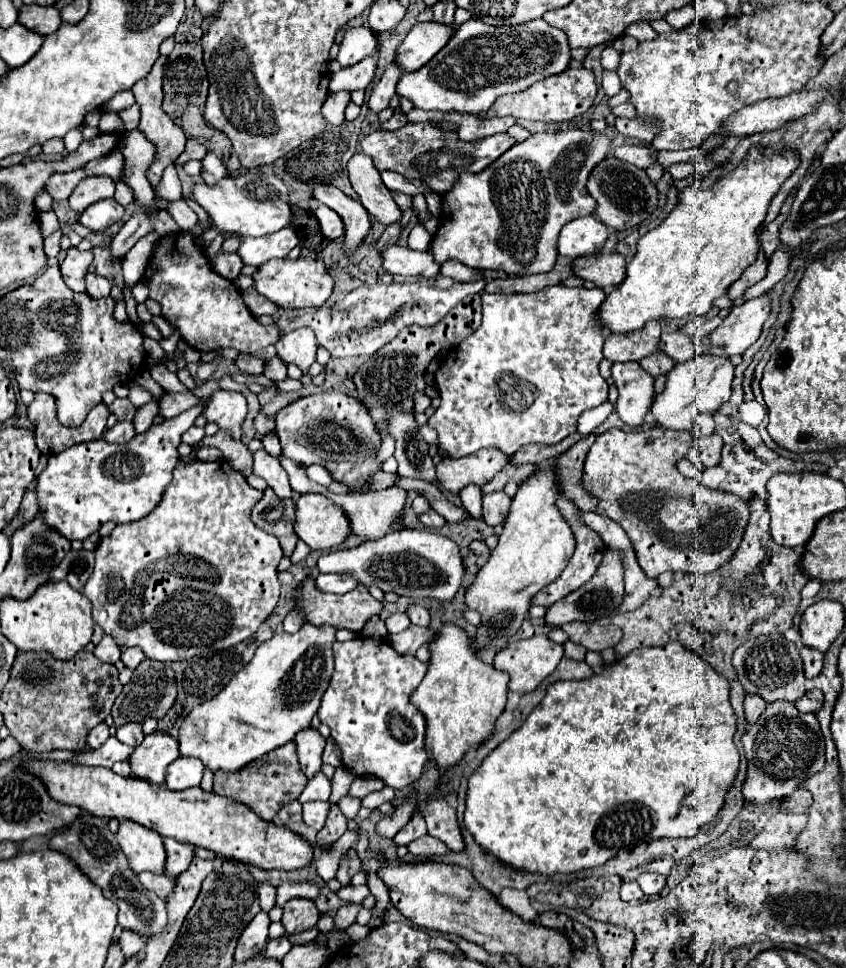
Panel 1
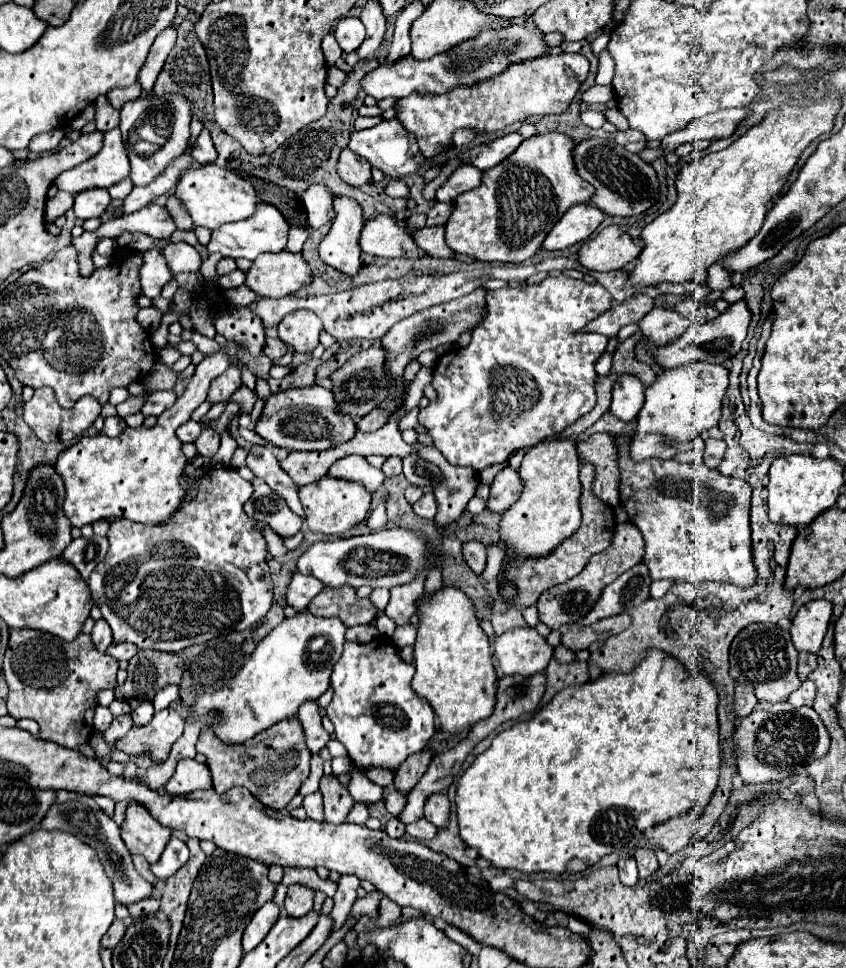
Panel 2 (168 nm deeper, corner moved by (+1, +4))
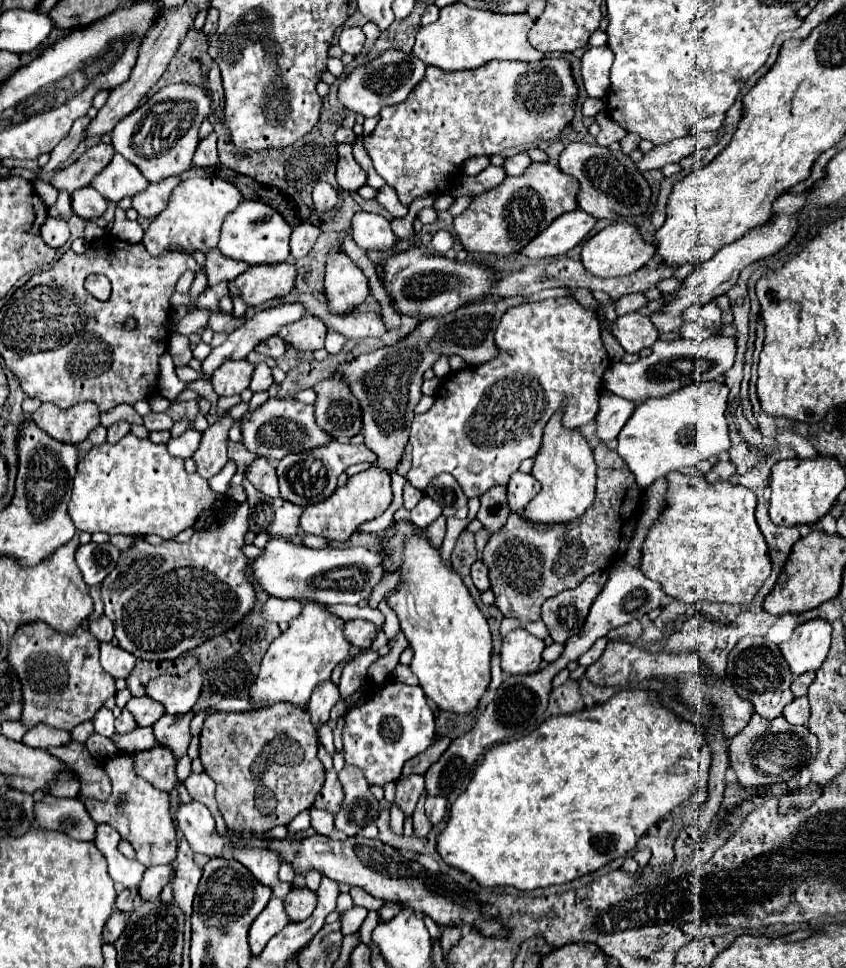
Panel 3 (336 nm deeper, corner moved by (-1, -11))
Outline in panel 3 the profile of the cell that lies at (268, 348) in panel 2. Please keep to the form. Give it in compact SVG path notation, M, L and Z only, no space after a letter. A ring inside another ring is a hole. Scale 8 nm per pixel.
M274 335L274 337L270 337L268 341L260 343L260 345L256 347L256 353L266 355L266 357L272 357L272 359L278 359L278 357L282 357L282 355L286 353L286 345L284 345L284 341L282 341L278 335Z

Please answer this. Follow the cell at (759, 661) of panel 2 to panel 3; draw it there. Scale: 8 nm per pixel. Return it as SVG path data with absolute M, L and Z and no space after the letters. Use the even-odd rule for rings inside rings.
M744 637L730 651L726 683L730 683L740 697L750 699L754 703L756 713L762 715L764 719L780 717L782 709L794 701L794 695L790 691L792 673L788 671L788 663L784 663L778 645L766 641L764 637Z

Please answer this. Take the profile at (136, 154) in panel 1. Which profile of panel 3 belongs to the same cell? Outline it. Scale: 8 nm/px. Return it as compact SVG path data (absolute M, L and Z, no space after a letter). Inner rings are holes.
M168 85L152 95L146 105L140 105L128 117L120 119L112 131L112 147L124 159L140 167L148 183L160 183L172 175L180 175L192 167L192 157L198 147L200 123L210 113L210 97L194 85Z

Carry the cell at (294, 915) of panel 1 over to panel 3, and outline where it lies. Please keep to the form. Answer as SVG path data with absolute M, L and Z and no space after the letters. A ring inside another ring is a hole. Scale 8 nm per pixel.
M306 887L292 889L284 899L284 907L286 907L290 921L300 923L300 921L308 919L308 915L312 915L312 911L316 909L316 895Z

